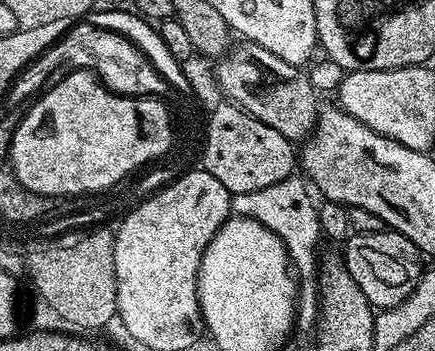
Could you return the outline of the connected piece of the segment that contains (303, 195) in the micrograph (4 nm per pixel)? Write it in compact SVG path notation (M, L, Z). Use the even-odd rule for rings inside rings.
M302 175L286 176L265 190L249 190L249 194L234 194L231 197L231 210L236 216L255 219L263 223L284 243L294 275L302 283L298 285L297 324L307 328L316 323L319 315L316 276L319 271L321 233L319 231L319 209L316 201L311 201L312 189ZM300 176L300 177L299 177ZM308 188L308 189L307 189ZM303 280L307 280L303 282Z

